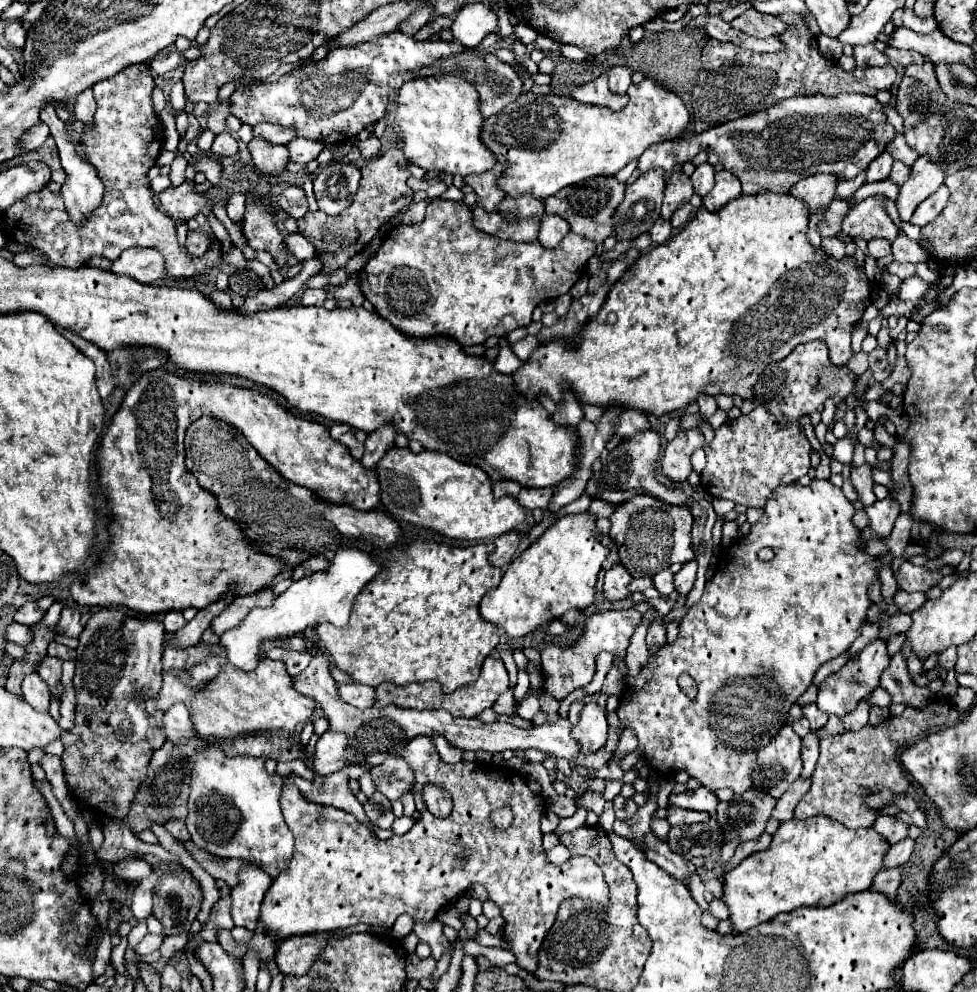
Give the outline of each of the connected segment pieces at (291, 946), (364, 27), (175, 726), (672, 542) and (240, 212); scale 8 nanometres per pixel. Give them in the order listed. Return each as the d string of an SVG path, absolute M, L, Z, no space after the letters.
M294 935L278 943L274 963L282 975L306 975L316 955L324 949L326 939L314 939L312 935Z
M400 1L400 3L392 3L392 5L386 5L386 7L380 7L380 9L372 11L366 19L356 23L352 29L342 33L340 37L330 39L328 41L330 49L356 45L356 43L370 41L370 39L376 39L380 35L392 33L422 3L428 3L428 1Z
M182 703L170 707L164 713L164 733L172 743L180 743L190 737L196 737L190 717L188 717L188 709Z
M638 495L634 501L618 505L610 521L610 537L618 547L622 565L632 577L654 577L672 563L688 563L694 559L690 535L692 513L688 507L666 505L654 497Z
M240 193L233 194L227 204L227 214L229 218L235 222L239 228L242 228L242 217L244 215L246 205L246 197Z

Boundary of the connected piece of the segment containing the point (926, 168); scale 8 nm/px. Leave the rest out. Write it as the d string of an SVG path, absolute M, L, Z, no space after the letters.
M928 155L918 157L918 161L912 165L912 175L908 181L900 187L900 195L896 201L898 213L902 221L908 221L918 207L920 201L930 197L946 179L946 173L928 159Z

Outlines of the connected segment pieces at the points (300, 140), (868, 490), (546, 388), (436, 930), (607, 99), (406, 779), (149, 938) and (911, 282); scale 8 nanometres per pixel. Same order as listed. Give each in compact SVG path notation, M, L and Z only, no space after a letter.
M296 137L292 139L292 143L288 143L288 151L290 151L290 159L294 163L310 163L312 159L316 159L316 155L324 149L324 143L316 143L304 137Z
M864 463L862 467L854 469L852 471L852 483L860 495L860 501L864 505L872 505L876 501L874 493L872 493L872 487L874 487L874 481L872 481L872 467L868 463Z
M760 191L760 195L750 195L750 197L740 195L738 199L726 203L716 213L700 209L698 215L680 229L678 235L674 235L666 243L656 245L650 251L642 253L642 257L636 261L636 265L622 275L622 279L610 289L596 319L592 319L584 327L584 331L580 331L580 345L576 347L576 351L572 351L572 347L568 349L568 345L560 343L560 341L550 343L550 345L540 345L532 353L532 357L524 363L524 367L520 367L514 373L516 385L528 399L536 399L536 395L546 393L558 403L562 399L560 397L562 383L566 383L576 393L576 397L584 403L592 403L592 405L600 405L600 407L606 403L622 403L626 407L638 407L640 411L648 411L648 413L654 413L660 417L664 413L688 407L702 393L712 395L712 397L724 393L724 395L740 395L744 399L752 399L752 387L768 363L784 359L784 355L790 355L796 345L808 343L814 339L822 339L828 345L830 361L834 365L846 365L848 359L854 355L850 349L850 333L852 333L854 323L858 323L862 319L864 309L872 301L872 291L870 291L872 283L868 281L866 273L858 273L860 267L856 265L854 257L844 257L844 259L836 261L836 259L828 257L822 249L812 247L812 243L806 237L808 215L810 215L810 209L808 209L808 205L804 205L802 199L794 199L794 195L776 195L774 191Z
M437 919L431 922L416 922L413 931L417 935L420 941L425 942L431 949L431 955L437 961L447 952L449 942L443 934L444 925Z
M606 73L588 85L574 87L572 99L580 101L580 103L590 103L590 105L602 105L612 111L620 111L628 103L628 95L616 95L608 89L608 75Z
M388 757L384 763L372 767L370 771L374 785L390 801L400 799L400 795L414 785L414 775L402 757Z
M148 933L144 939L142 940L142 942L139 944L139 946L136 947L136 951L137 953L139 953L140 955L147 955L146 952L143 952L145 950L143 950L143 948L145 949L146 947L150 947L152 948L152 952L154 951L158 951L160 949L160 946L163 942L163 935L160 934L150 934Z
M914 275L914 277L904 279L898 297L900 297L900 299L910 299L910 301L920 301L926 291L928 291L928 283Z

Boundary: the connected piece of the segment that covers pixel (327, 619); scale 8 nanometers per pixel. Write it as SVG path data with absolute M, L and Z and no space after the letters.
M338 547L336 555L330 559L328 569L316 571L308 577L294 581L282 595L278 595L278 599L272 607L252 609L242 625L220 635L220 643L228 651L226 659L210 657L206 663L194 665L192 671L188 673L188 683L192 687L198 687L198 689L204 687L204 683L208 679L212 679L220 671L220 665L224 665L224 663L232 663L238 669L252 671L262 657L260 645L302 633L308 625L332 623L334 627L344 627L348 623L348 615L350 615L350 609L354 605L356 595L362 591L362 587L368 581L374 579L374 575L378 571L380 571L380 563L376 563L370 553L366 553L358 547Z

